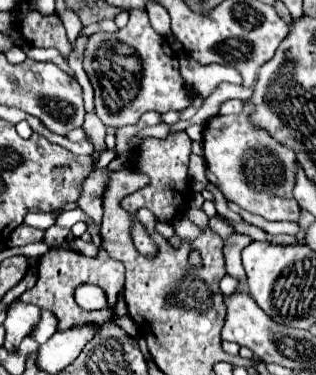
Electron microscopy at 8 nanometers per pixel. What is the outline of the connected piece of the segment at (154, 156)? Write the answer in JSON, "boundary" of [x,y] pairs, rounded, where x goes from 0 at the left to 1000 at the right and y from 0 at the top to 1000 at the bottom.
{"boundary":[[[570,349],[570,355],[538,355],[525,371],[487,371],[487,365],[462,365],[430,397],[424,397],[424,456],[475,472],[475,488],[437,509],[424,509],[418,520],[386,531],[386,552],[399,563],[430,568],[437,557],[462,552],[475,557],[500,589],[519,595],[544,595],[557,573],[570,573],[576,563],[595,557],[601,536],[608,536],[608,504],[595,515],[595,413],[601,413],[601,387],[608,371]]]}

